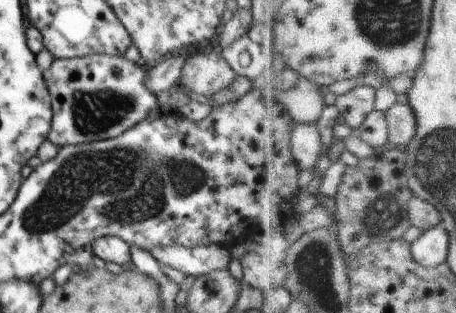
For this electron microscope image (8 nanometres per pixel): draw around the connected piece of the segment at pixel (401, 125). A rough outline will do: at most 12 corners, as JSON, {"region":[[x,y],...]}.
{"region":[[412,104],[387,112],[390,147],[408,148],[418,133]]}

